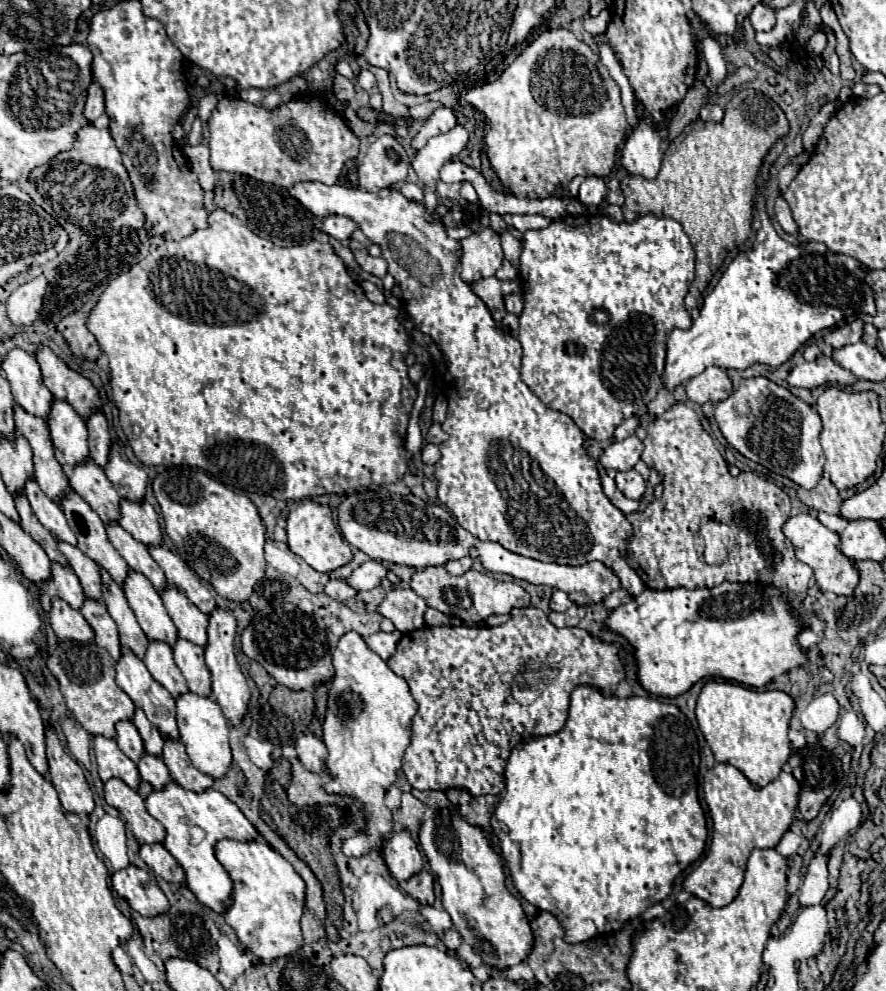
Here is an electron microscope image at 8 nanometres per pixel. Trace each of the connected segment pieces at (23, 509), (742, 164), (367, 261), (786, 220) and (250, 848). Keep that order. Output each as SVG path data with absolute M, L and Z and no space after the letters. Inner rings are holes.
M18 494L14 500L16 500L16 510L18 510L20 518L22 518L22 520L20 520L22 530L24 530L26 534L30 534L30 536L44 548L44 552L48 554L48 558L50 558L52 562L58 562L58 564L62 564L64 568L70 568L68 562L66 562L66 558L62 556L62 552L58 550L56 540L54 540L54 538L50 536L50 532L36 520L36 516L34 516L30 504L28 504L28 498L26 498L24 494Z
M752 88L736 92L726 104L720 124L694 122L684 134L670 142L664 152L662 168L654 180L626 176L620 182L624 194L624 220L634 222L634 214L672 216L678 220L696 250L696 280L692 284L704 292L728 252L744 244L750 236L758 170L768 150L784 138L788 130L788 118L774 100Z
M356 250L354 254L356 254L358 264L360 264L366 272L370 272L370 274L374 274L374 276L378 276L378 278L384 278L384 276L386 276L388 264L386 264L384 258L372 258L372 256L368 256L364 250Z
M778 194L778 196L776 196L776 220L780 222L780 226L782 226L788 234L792 234L792 236L796 236L796 234L798 234L796 222L792 220L792 212L790 212L790 208L788 208L786 200L782 198L782 194Z
M220 840L216 858L234 880L234 904L224 912L224 920L234 928L238 940L264 964L296 954L302 948L300 918L306 904L306 884L292 864L264 840L260 844Z

